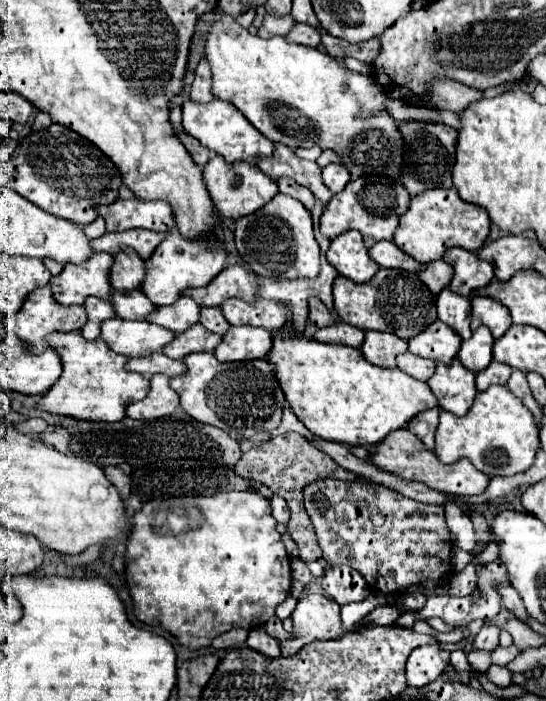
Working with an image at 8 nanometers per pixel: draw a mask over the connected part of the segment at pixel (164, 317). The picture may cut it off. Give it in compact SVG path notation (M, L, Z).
M181 295L173 305L155 307L155 311L147 315L147 321L157 323L173 333L183 333L199 321L199 305L191 297Z

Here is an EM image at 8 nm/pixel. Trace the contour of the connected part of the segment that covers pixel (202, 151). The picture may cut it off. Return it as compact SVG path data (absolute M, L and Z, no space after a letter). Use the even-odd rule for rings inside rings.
M183 133L183 135L179 135L179 141L185 145L185 149L189 151L189 155L193 157L193 161L197 163L197 165L205 165L209 159L211 159L211 151L207 149L207 147L203 147L197 139L193 139L191 135L187 135L187 133Z

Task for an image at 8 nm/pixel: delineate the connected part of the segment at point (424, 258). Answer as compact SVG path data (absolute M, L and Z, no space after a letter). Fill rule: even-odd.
M453 187L431 189L425 193L419 193L417 197L411 197L411 205L401 215L393 241L401 247L401 251L411 255L419 263L431 263L441 259L445 249L451 249L451 247L477 251L489 237L489 225L491 221L485 209L463 201Z

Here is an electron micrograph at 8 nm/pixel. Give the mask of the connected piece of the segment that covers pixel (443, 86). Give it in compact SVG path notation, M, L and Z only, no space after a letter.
M435 79L431 81L427 101L435 109L449 109L453 113L461 113L471 103L483 99L483 91L471 89L467 85L461 85L451 79Z

